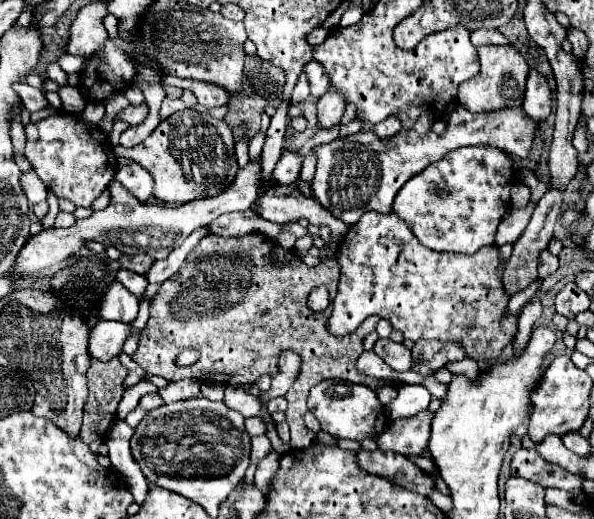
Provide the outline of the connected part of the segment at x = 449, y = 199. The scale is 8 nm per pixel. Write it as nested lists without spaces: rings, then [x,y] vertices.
[[[464,146],[458,150],[448,152],[436,164],[430,164],[424,172],[416,174],[394,200],[394,214],[400,216],[408,228],[412,228],[414,236],[428,248],[436,252],[450,252],[450,254],[472,254],[482,246],[494,244],[496,228],[502,216],[510,206],[510,188],[514,182],[514,168],[508,156],[492,146]]]

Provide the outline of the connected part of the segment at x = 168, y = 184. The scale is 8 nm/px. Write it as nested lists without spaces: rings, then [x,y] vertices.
[[[190,108],[176,112],[168,120],[160,122],[156,130],[142,144],[132,148],[132,152],[134,154],[128,160],[138,162],[154,178],[154,198],[160,204],[170,204],[170,206],[180,206],[190,200],[198,200],[206,196],[218,196],[228,184],[232,184],[238,172],[236,154],[234,154],[234,136],[230,126],[222,118],[212,118],[210,114],[200,114]]]

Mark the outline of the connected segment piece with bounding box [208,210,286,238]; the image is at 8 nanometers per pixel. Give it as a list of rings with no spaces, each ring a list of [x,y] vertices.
[[[244,210],[244,212],[230,212],[224,214],[222,218],[216,218],[208,228],[216,236],[244,236],[248,232],[262,232],[266,236],[274,236],[283,230],[286,224],[272,224],[266,222],[264,218],[258,218],[254,210]]]

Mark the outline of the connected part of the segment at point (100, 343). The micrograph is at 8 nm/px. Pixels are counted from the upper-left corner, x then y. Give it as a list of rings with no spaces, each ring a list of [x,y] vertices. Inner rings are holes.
[[[98,322],[90,330],[88,354],[94,360],[108,362],[122,350],[124,340],[130,334],[130,326],[124,322]]]

